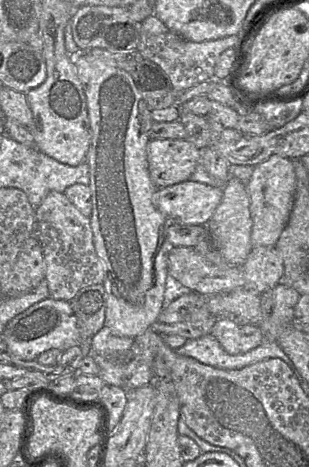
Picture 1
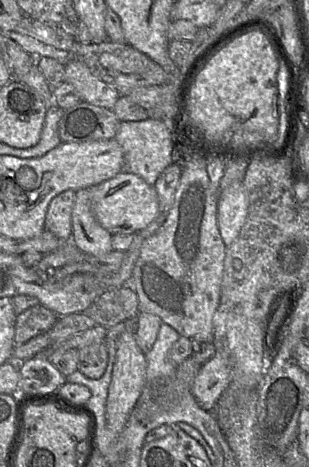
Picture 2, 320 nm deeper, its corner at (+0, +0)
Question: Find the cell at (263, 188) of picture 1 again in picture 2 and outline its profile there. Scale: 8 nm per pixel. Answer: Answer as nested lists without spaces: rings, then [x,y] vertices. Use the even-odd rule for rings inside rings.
[[[242,181],[219,191],[217,225],[225,246],[231,245],[246,221],[248,200]]]

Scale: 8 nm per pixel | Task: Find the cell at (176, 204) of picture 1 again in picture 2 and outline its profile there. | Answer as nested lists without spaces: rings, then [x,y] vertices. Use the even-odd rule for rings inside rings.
[[[121,171],[89,189],[94,216],[112,235],[137,233],[146,228],[158,214],[158,196],[154,187],[135,174]]]

